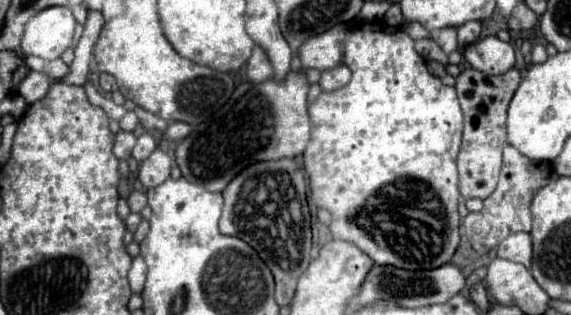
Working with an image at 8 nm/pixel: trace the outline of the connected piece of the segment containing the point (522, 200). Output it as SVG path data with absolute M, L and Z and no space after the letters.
M512 145L504 147L504 163L502 173L496 191L484 199L484 209L478 213L468 213L464 219L464 235L472 243L472 247L478 253L488 253L492 247L496 247L504 237L518 233L518 231L530 231L532 217L530 217L530 201L536 195L540 187L544 187L552 177L552 165L546 161L532 161L524 157L520 151L516 151Z

